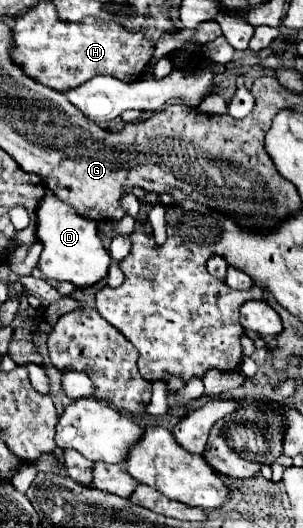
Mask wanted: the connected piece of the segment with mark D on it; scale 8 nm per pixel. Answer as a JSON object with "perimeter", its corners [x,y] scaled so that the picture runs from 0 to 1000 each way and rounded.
{"perimeter":[[[158,367],[125,394],[125,451],[145,458],[145,477],[132,485],[125,508],[158,530],[224,530],[257,545],[304,542],[356,519],[370,485],[343,470],[317,420],[257,409],[231,390],[198,383],[178,367]]]}

